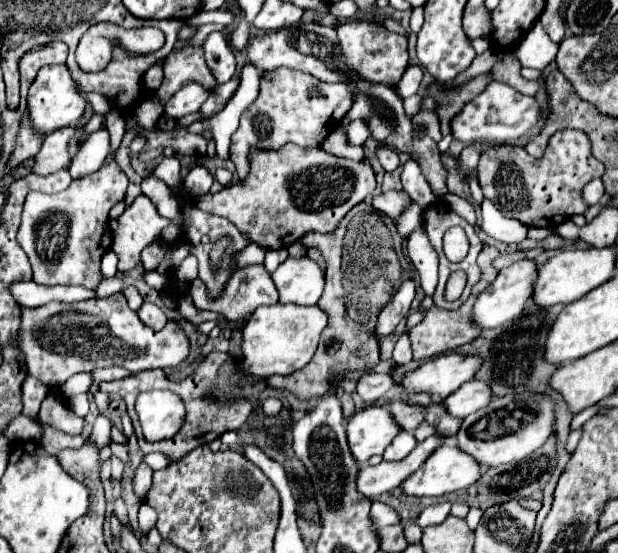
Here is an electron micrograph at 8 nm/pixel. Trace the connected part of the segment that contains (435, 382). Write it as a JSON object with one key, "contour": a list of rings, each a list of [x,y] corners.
{"contour":[[[448,353],[436,359],[428,359],[420,367],[408,371],[400,385],[406,395],[428,393],[432,403],[444,401],[450,393],[454,393],[464,381],[472,379],[480,369],[480,357]]]}

